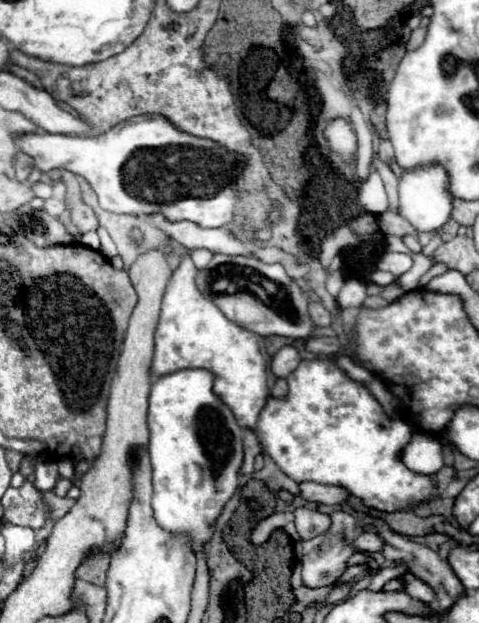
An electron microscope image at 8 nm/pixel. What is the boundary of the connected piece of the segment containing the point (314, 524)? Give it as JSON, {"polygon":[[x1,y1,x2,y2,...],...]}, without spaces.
{"polygon":[[296,508,294,510,294,524,302,540,310,540,322,532,328,530,330,526,330,516,320,514,318,510,308,510,308,508]]}

